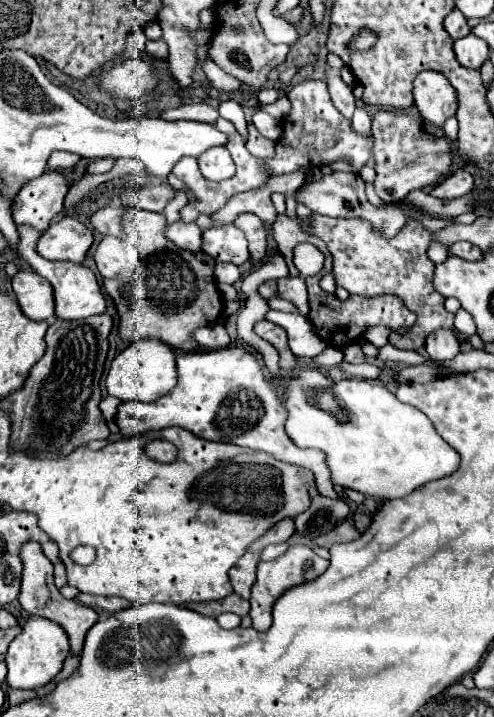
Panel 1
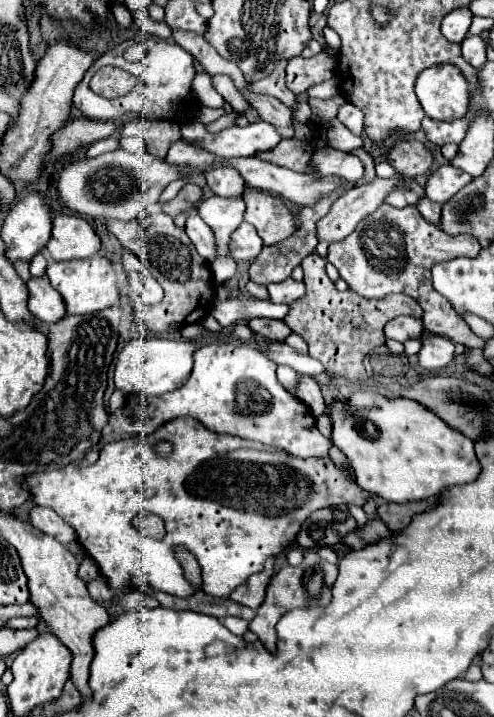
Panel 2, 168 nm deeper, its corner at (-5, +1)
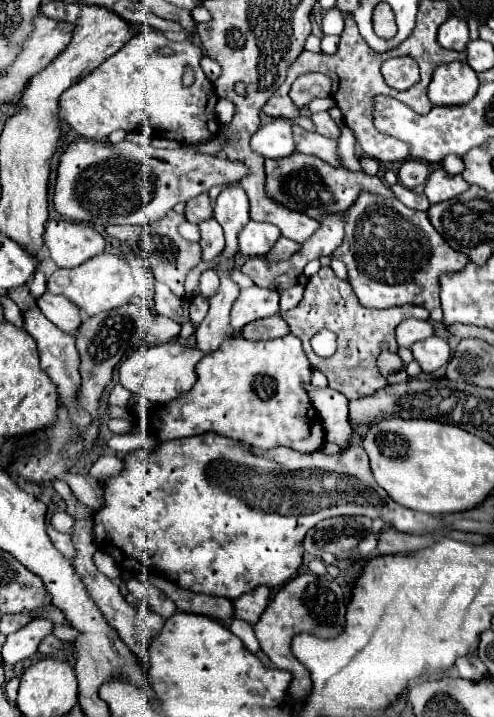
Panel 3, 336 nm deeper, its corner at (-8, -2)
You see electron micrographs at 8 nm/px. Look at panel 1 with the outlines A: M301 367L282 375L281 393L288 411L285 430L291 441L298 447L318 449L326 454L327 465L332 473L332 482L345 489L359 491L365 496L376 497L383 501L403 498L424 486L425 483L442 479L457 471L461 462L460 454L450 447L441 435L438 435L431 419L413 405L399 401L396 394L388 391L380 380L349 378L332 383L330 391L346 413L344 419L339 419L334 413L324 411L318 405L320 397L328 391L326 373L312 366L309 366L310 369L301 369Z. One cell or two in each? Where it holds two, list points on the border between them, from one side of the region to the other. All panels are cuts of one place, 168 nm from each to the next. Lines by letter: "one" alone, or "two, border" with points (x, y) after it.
A: one

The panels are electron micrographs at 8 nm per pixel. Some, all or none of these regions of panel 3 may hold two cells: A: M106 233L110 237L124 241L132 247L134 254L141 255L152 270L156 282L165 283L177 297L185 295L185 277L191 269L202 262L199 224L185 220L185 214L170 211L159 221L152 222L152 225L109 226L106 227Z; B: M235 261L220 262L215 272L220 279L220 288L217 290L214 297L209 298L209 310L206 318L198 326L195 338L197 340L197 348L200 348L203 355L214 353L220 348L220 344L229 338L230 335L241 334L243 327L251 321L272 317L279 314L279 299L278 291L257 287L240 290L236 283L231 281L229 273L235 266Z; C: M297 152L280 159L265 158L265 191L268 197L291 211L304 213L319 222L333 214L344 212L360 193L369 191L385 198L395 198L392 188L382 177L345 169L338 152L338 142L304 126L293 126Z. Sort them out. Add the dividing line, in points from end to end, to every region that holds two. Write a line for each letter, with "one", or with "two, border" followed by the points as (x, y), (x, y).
A: two, border (185, 221), (178, 226), (178, 231), (187, 239), (198, 243)
B: two, border (241, 290), (231, 304), (229, 313), (229, 323), (235, 333)
C: two, border (297, 152), (317, 156), (333, 166), (344, 168)

